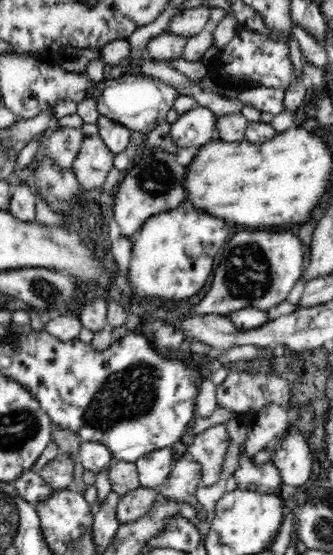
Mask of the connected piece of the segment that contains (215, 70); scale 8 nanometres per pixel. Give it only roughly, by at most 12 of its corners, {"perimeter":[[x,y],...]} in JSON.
{"perimeter":[[241,27],[208,67],[247,84],[291,81],[289,45]]}

